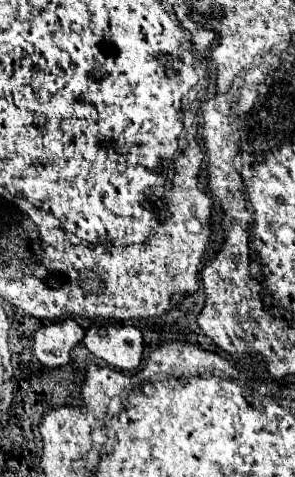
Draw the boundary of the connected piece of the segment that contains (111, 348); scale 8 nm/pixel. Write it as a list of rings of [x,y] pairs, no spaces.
[[[92,325],[86,331],[84,345],[114,369],[134,369],[142,363],[142,333],[132,325]]]

